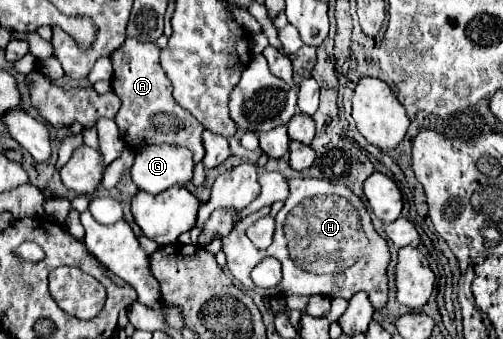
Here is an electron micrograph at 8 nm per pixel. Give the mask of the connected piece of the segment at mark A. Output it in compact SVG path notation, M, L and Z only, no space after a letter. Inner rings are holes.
M125 39L125 45L121 45L117 53L109 55L113 65L111 89L121 99L121 109L115 117L115 123L119 125L123 141L133 151L145 145L171 143L187 147L193 153L193 161L199 163L203 159L203 143L201 143L203 125L173 99L171 95L173 87L159 65L159 53L161 49L157 47L157 43L141 43L137 39Z

